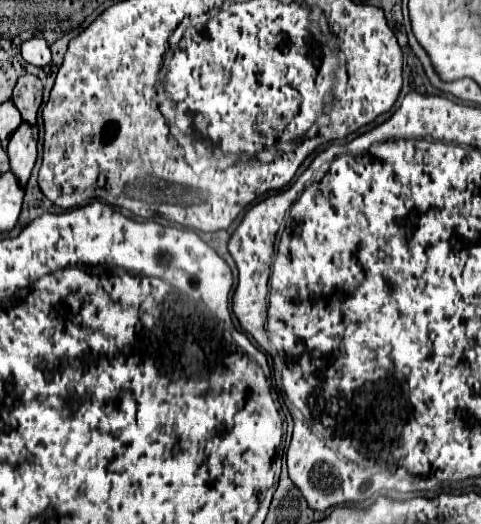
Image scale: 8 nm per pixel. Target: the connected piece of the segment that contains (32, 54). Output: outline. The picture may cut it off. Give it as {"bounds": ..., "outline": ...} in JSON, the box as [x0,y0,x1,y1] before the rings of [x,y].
{"bounds":[22,38,52,66],"outline":[[[30,38],[22,44],[22,58],[34,66],[48,66],[52,62],[50,48],[44,38]]]}

